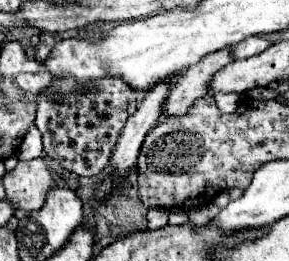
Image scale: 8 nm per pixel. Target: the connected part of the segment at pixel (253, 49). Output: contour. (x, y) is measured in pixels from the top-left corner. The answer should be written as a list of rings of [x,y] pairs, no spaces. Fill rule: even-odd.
[[[249,37],[247,41],[241,41],[239,45],[235,45],[231,55],[233,55],[235,61],[247,59],[247,57],[253,57],[253,55],[265,51],[269,45],[271,45],[271,41],[265,39],[265,37]]]

